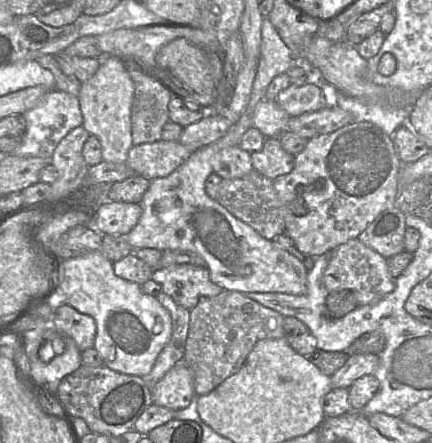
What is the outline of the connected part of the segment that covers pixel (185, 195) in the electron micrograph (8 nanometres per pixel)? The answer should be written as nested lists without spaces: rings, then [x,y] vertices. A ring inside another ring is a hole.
[[[263,17],[261,51],[256,75],[248,103],[240,120],[235,125],[232,125],[223,137],[193,152],[190,157],[171,174],[166,177],[150,180],[149,187],[139,203],[142,208],[141,217],[135,227],[124,236],[132,249],[154,248],[159,251],[173,250],[196,253],[204,259],[206,269],[209,271],[210,280],[224,290],[238,291],[241,293],[276,292],[290,295],[303,295],[307,292],[308,270],[296,257],[281,247],[276,246],[271,240],[265,239],[249,225],[237,219],[220,203],[210,198],[205,191],[205,182],[213,173],[214,159],[216,159],[216,156],[227,147],[238,146],[242,135],[252,127],[254,108],[256,104],[263,99],[267,86],[276,76],[286,73],[290,65],[291,51],[284,44],[270,21]]]

